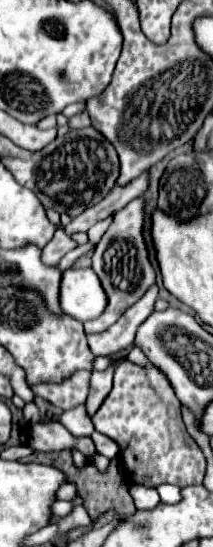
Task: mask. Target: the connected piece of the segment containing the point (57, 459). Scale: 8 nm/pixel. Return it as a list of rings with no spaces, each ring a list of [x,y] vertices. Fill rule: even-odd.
[[[60,450],[60,452],[52,452],[52,454],[34,454],[34,456],[32,456],[32,462],[52,464],[52,466],[60,468],[60,470],[66,474],[68,482],[72,482],[72,484],[78,486],[78,494],[80,494],[80,498],[84,500],[84,508],[88,510],[88,514],[90,514],[92,520],[96,520],[102,512],[110,510],[110,508],[116,508],[117,513],[127,515],[136,510],[136,508],[134,508],[134,502],[132,502],[132,498],[130,498],[130,494],[128,494],[128,490],[124,488],[123,469],[121,468],[123,466],[120,457],[116,457],[110,461],[106,473],[103,474],[104,476],[98,474],[98,470],[96,470],[92,464],[86,464],[84,468],[76,468],[74,462],[72,462],[70,450]]]

